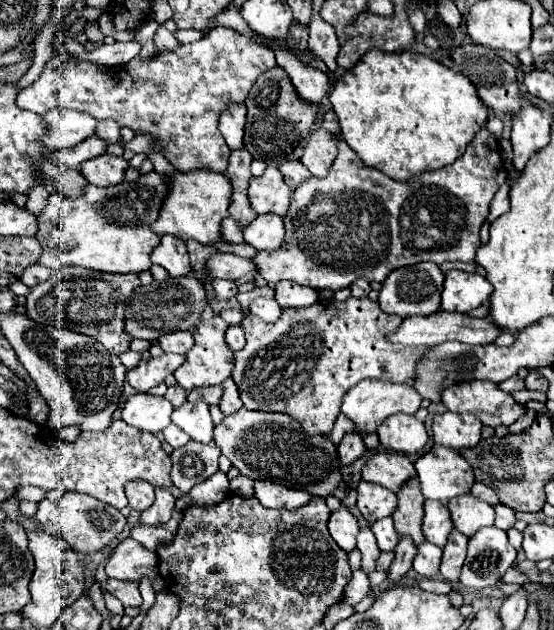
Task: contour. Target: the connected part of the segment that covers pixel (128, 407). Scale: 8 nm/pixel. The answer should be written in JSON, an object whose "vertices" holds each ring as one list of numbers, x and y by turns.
{"vertices":[[133,394,123,406,123,420,139,430,157,434,171,424,173,406,163,396,153,394]]}

